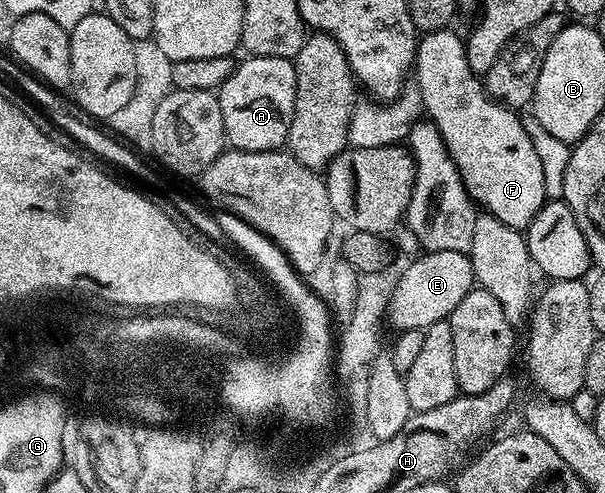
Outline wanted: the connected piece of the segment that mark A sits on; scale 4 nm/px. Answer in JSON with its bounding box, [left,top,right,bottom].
[216,55,296,151]

